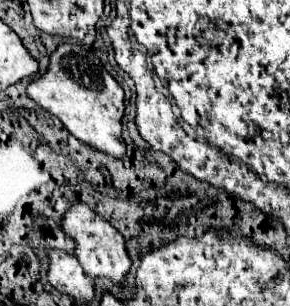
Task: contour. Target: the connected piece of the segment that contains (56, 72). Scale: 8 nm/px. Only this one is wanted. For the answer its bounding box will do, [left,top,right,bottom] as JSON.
[26,42,126,158]

